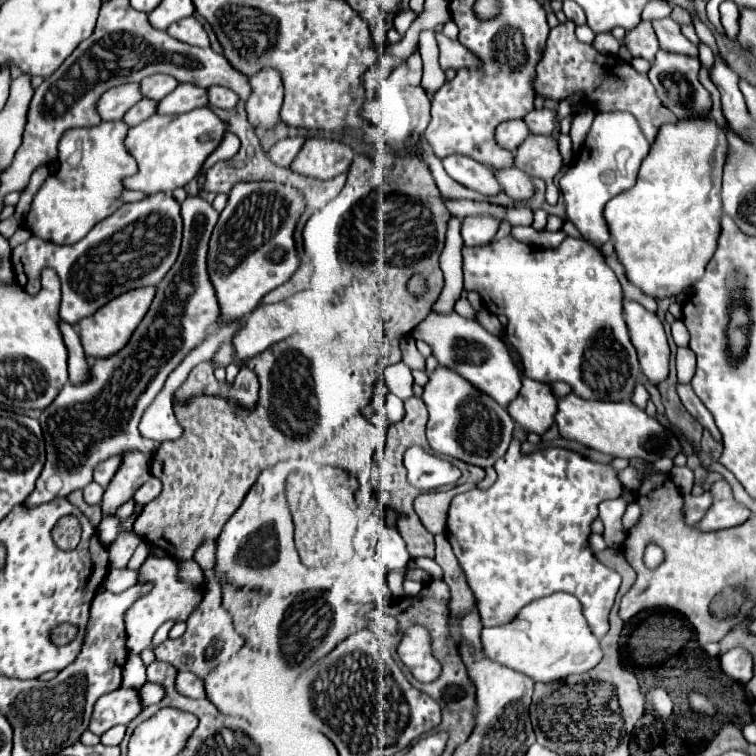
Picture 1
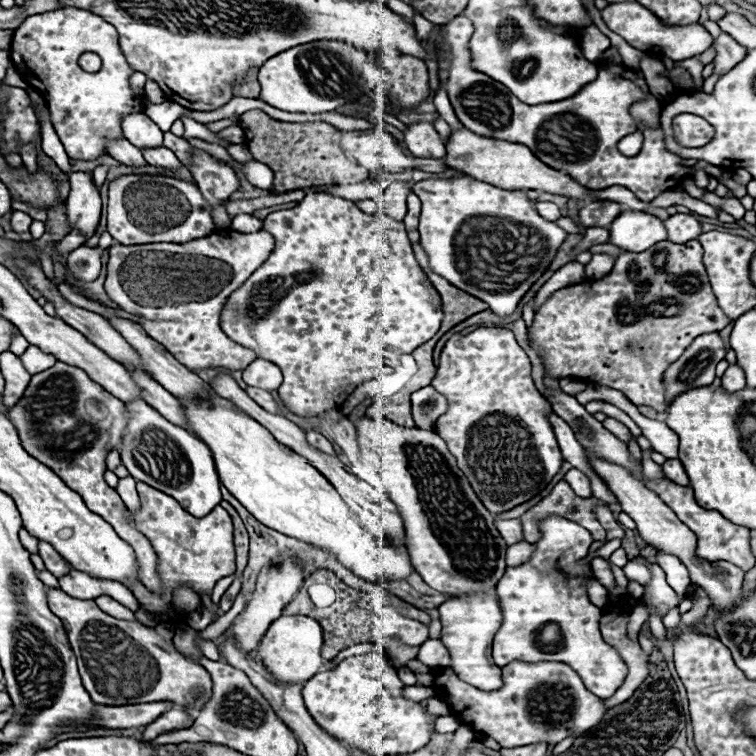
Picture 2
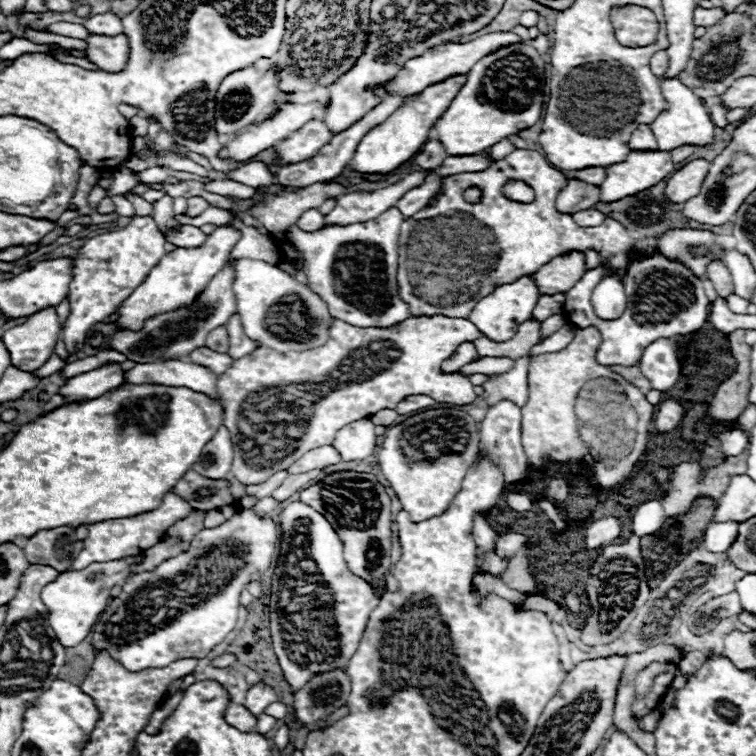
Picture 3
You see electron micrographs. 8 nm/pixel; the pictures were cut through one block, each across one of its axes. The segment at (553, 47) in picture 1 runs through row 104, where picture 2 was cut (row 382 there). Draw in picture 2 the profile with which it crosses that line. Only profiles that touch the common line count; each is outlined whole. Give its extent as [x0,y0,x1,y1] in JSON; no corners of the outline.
[528,240,730,412]

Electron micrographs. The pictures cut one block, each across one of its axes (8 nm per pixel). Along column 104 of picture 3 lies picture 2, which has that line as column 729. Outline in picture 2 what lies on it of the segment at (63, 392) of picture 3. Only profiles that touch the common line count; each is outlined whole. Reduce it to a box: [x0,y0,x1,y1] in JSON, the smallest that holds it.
[722,364,746,392]

